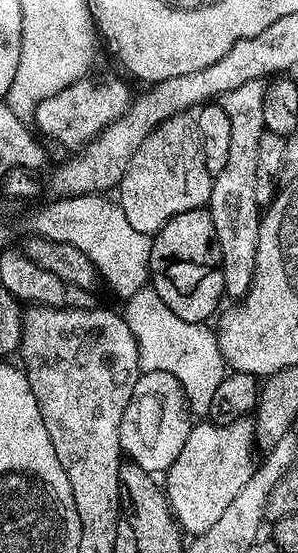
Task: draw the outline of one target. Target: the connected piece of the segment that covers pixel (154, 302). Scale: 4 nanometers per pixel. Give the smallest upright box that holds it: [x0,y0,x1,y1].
[127,288,226,415]

